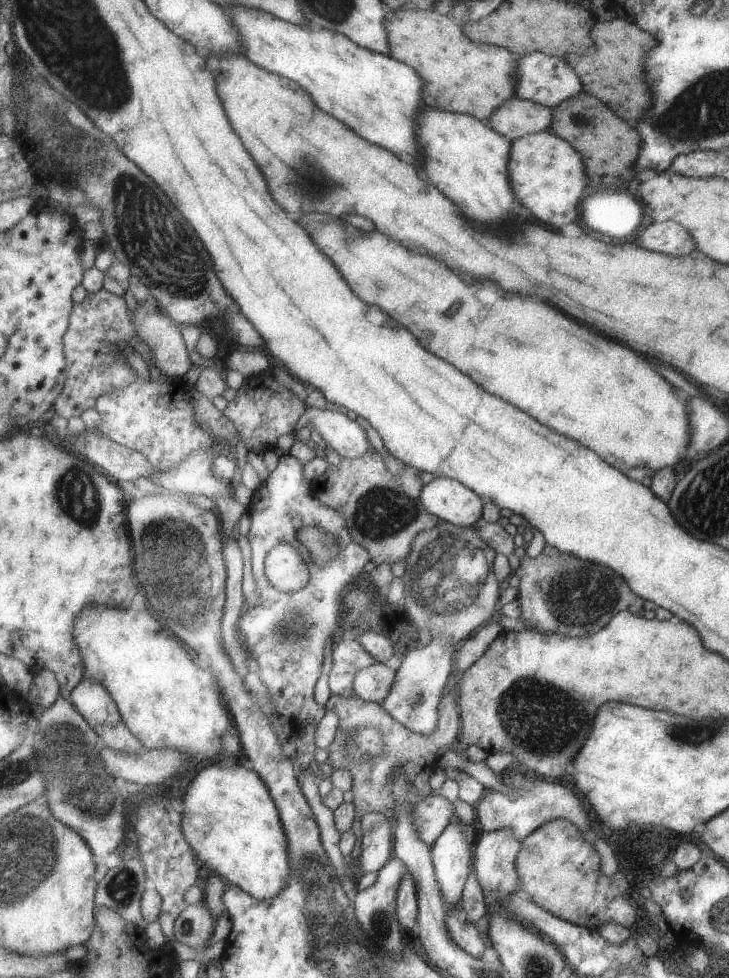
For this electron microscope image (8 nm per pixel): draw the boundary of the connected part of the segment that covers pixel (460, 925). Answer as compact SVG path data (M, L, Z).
M449 911L446 916L446 923L453 940L469 954L483 958L483 952L489 943L482 937L483 934L477 930L477 926L469 924L465 918L461 922L459 916L453 916L453 912L455 911Z

